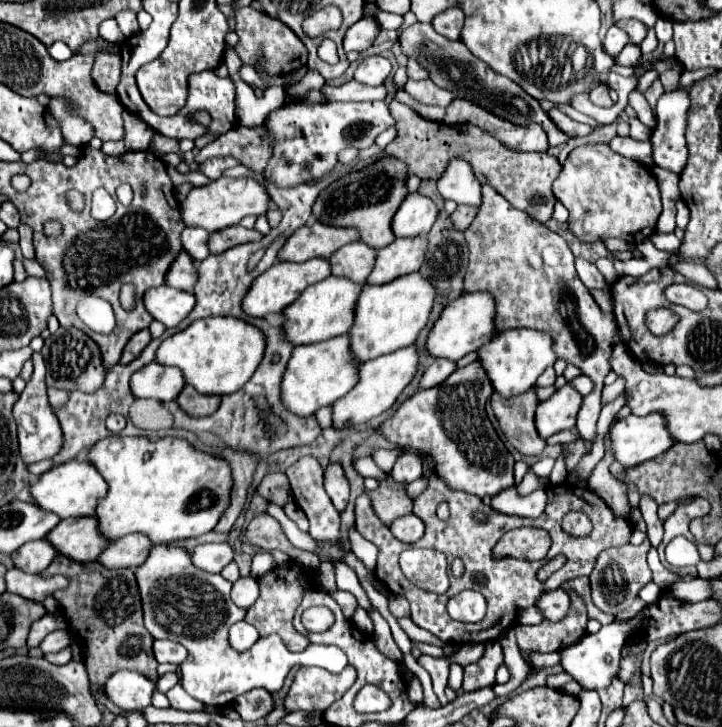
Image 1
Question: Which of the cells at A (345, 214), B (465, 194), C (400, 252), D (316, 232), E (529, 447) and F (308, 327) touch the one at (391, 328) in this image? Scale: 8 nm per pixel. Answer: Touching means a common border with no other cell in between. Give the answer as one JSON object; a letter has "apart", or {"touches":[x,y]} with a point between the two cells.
{"A":"apart","B":"apart","C":{"touches":[392,280]},"D":"apart","E":"apart","F":{"touches":[353,309]}}

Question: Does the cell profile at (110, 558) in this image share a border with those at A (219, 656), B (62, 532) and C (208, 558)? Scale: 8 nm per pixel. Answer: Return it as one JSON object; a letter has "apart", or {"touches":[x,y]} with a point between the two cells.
{"A":{"touches":[145,559]},"B":{"touches":[101,551]},"C":"apart"}

